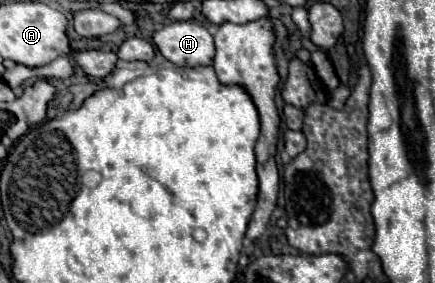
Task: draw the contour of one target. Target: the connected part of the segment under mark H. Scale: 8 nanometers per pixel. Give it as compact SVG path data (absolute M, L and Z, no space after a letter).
M173 21L153 33L161 55L179 67L211 65L215 57L213 35L195 21Z

